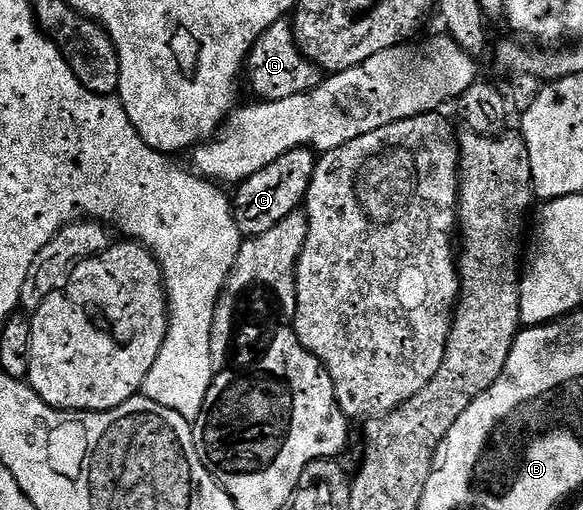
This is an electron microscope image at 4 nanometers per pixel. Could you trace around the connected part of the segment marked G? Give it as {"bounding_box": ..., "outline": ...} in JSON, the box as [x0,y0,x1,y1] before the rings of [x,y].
{"bounding_box":[245,17,325,101],"outline":[[[284,17],[277,20],[253,46],[247,55],[245,64],[245,79],[251,82],[251,87],[256,91],[258,98],[263,101],[297,97],[317,89],[324,81],[325,73],[315,63],[311,63],[299,52],[295,43],[295,32],[290,18]]]}

